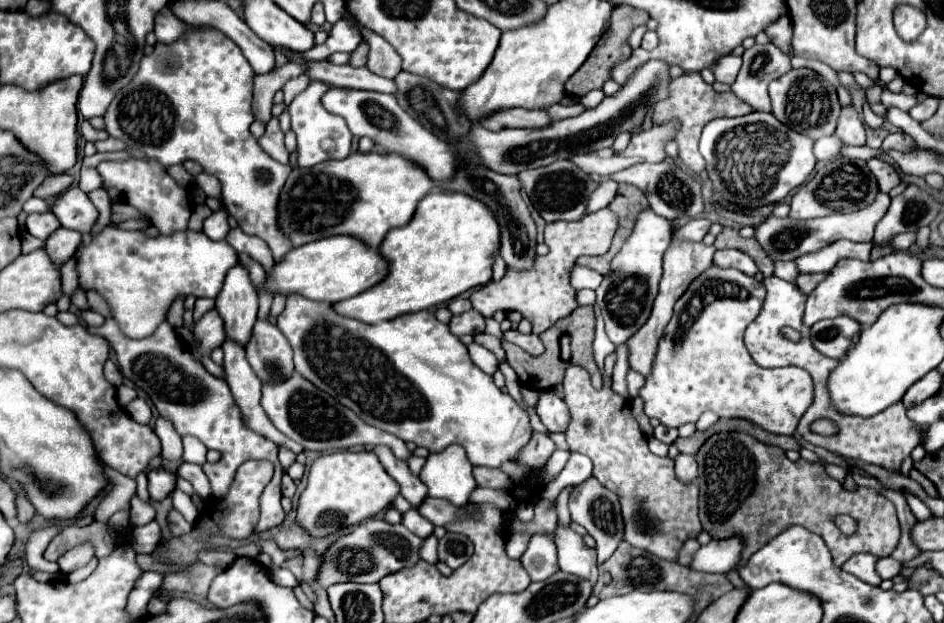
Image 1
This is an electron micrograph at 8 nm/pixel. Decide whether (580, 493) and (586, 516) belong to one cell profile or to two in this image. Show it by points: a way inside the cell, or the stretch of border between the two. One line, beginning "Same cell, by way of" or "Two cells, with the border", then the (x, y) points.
Same cell, by way of (582, 505)

